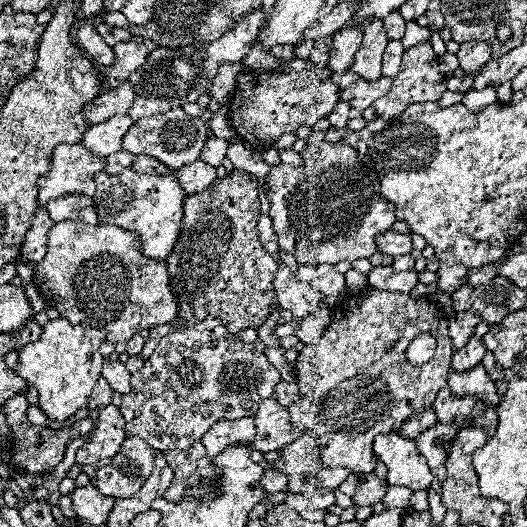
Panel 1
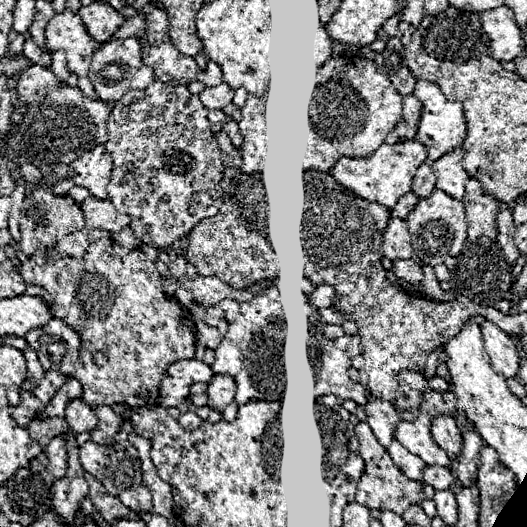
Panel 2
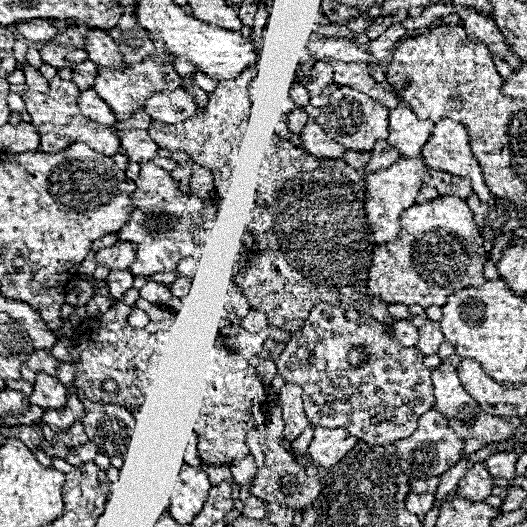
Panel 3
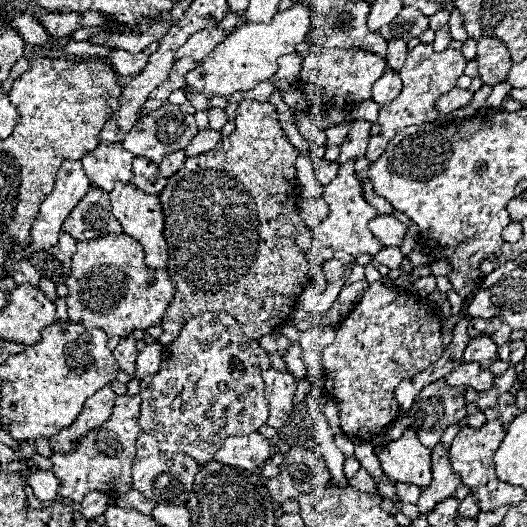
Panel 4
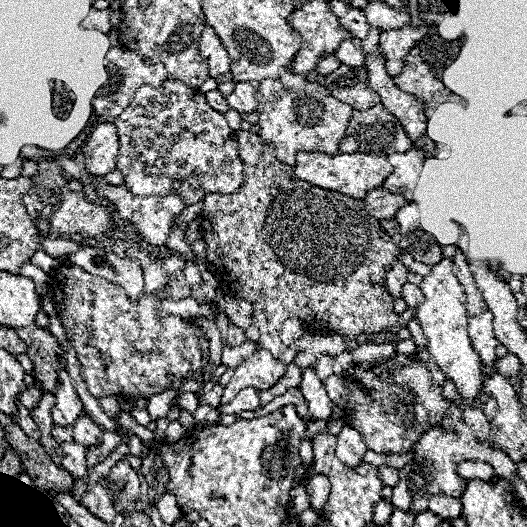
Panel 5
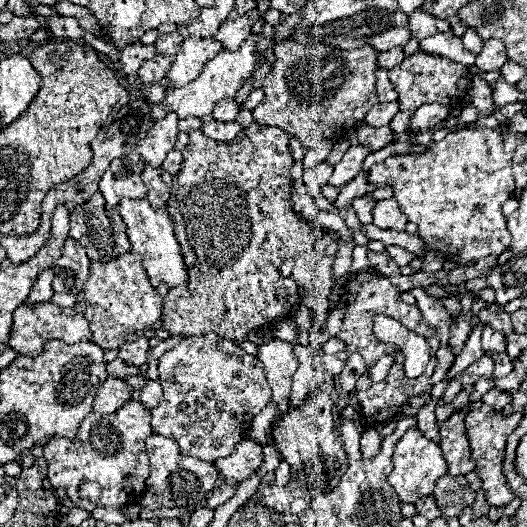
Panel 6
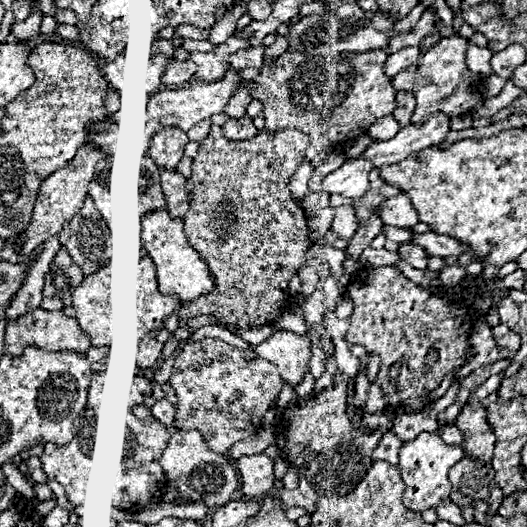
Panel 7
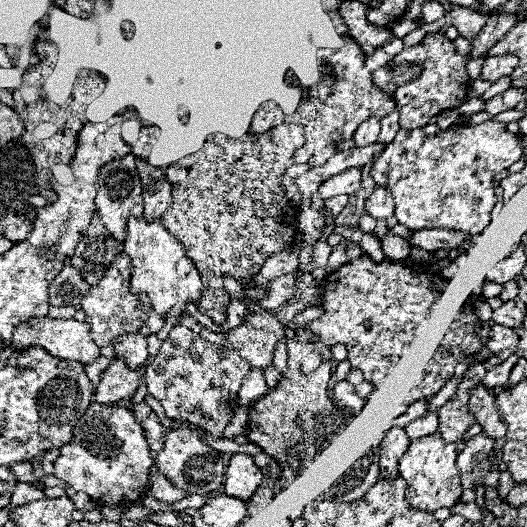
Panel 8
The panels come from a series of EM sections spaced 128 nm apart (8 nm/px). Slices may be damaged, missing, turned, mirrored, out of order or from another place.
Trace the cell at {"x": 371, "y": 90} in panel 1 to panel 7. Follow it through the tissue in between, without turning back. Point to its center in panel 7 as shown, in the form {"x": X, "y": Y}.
{"x": 351, "y": 180}

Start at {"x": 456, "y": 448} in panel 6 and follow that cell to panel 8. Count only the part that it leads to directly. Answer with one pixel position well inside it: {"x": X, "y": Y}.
{"x": 483, "y": 404}

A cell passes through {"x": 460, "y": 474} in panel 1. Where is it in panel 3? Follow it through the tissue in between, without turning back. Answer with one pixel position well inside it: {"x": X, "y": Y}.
{"x": 84, "y": 494}

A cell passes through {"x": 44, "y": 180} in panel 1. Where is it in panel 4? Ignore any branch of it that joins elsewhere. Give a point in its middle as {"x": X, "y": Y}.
{"x": 72, "y": 185}

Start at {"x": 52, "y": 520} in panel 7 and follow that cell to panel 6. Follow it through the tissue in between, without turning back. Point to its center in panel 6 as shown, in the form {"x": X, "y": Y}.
{"x": 76, "y": 516}

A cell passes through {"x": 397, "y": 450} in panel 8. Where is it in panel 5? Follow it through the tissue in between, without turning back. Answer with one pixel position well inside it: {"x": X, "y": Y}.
{"x": 47, "y": 263}

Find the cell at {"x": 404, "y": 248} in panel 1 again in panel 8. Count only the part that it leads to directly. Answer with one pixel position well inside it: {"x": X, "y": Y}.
{"x": 381, "y": 203}

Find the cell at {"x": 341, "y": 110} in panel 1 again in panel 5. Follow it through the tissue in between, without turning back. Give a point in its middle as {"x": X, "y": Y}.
{"x": 259, "y": 369}

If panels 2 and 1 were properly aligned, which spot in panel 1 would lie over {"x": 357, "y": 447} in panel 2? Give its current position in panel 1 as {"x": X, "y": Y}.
{"x": 398, "y": 115}

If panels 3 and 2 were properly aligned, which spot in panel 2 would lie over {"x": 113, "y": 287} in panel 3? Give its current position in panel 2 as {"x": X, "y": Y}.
{"x": 198, "y": 384}

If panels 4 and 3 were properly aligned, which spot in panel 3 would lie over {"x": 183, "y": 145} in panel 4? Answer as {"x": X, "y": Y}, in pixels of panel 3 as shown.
{"x": 335, "y": 137}

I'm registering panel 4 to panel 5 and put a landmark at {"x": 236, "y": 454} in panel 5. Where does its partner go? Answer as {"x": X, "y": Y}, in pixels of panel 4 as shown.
{"x": 436, "y": 199}

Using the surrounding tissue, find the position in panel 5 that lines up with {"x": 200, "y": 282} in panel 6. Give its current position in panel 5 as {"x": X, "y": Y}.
{"x": 274, "y": 189}

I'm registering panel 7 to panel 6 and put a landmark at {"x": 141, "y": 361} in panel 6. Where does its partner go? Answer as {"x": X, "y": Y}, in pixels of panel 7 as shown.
{"x": 152, "y": 362}

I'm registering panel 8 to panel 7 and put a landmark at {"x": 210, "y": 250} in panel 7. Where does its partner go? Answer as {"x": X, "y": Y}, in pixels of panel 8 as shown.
{"x": 184, "y": 236}

